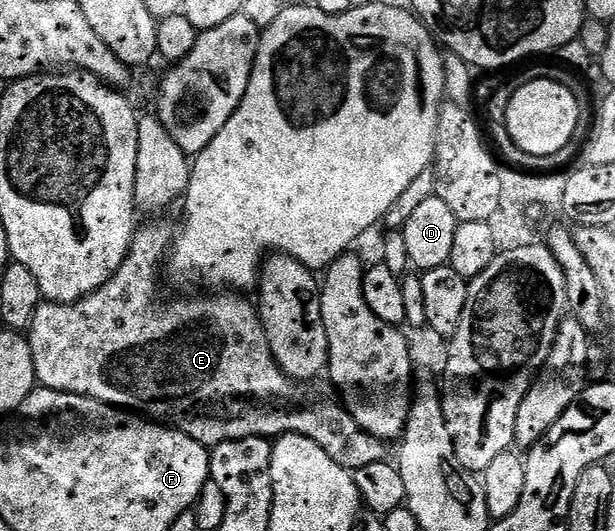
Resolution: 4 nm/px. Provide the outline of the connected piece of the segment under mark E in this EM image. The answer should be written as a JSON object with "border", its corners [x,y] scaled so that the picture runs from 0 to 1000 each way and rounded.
{"border":[[[241,416],[236,424],[223,426],[221,441],[215,444],[215,460],[208,480],[193,490],[192,501],[184,508],[179,529],[166,537],[153,552],[146,552],[125,571],[80,571],[67,569],[62,589],[55,589],[55,605],[46,614],[42,637],[49,650],[49,665],[55,672],[55,695],[59,697],[59,718],[63,727],[80,729],[89,736],[106,736],[115,744],[138,744],[161,759],[176,759],[182,766],[197,768],[210,778],[226,778],[234,785],[246,785],[254,793],[265,793],[272,802],[286,806],[288,812],[315,823],[332,842],[340,846],[351,842],[356,834],[366,834],[376,827],[398,827],[400,823],[454,823],[457,819],[489,819],[504,823],[515,838],[524,838],[550,876],[564,879],[567,887],[579,889],[589,876],[608,876],[626,870],[624,842],[626,829],[610,827],[602,815],[595,815],[576,793],[576,785],[566,776],[566,768],[550,750],[548,738],[538,727],[520,718],[483,718],[473,714],[465,701],[449,684],[442,669],[439,650],[433,642],[429,614],[423,603],[421,584],[410,578],[397,565],[398,557],[390,552],[319,552],[314,563],[280,563],[272,571],[260,563],[260,540],[254,531],[260,525],[260,503],[268,501],[270,482],[283,456],[283,435],[260,416]]]}

